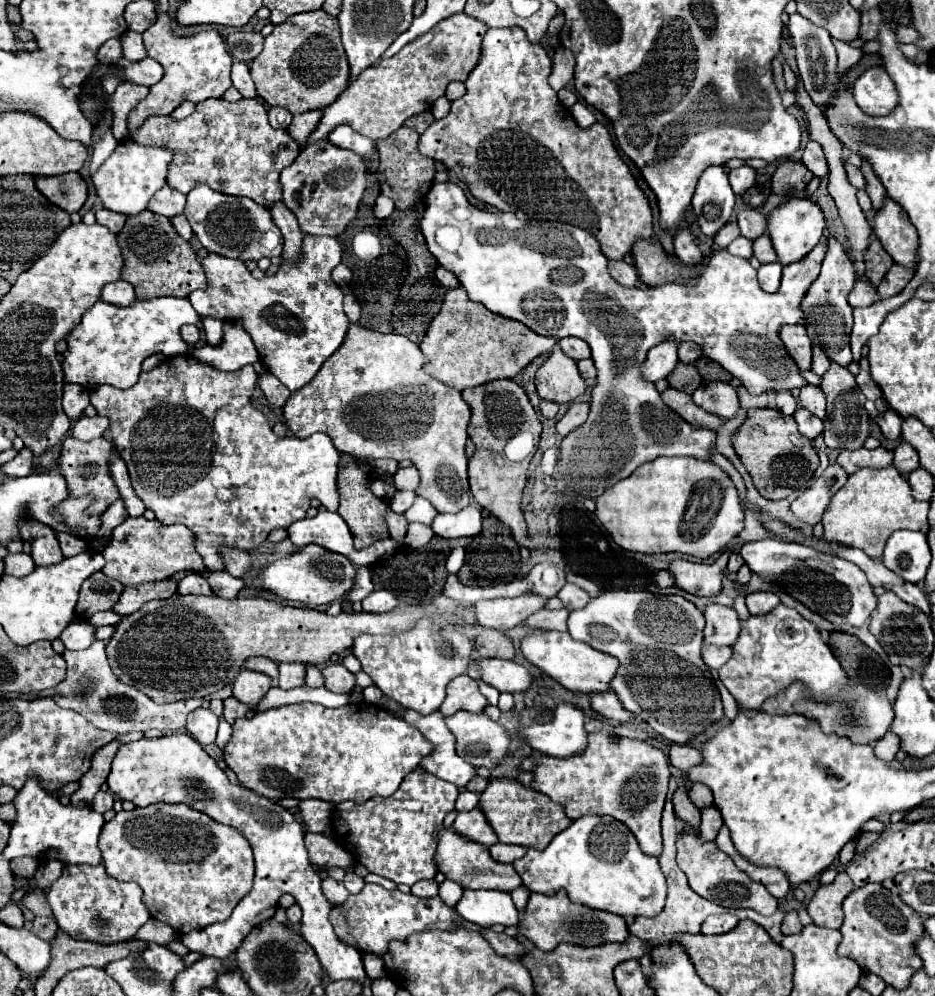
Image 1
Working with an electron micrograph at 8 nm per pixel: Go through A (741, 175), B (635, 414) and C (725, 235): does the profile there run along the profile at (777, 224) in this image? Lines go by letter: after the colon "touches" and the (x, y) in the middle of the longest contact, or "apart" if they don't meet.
A: apart
B: touches (808, 253)
C: apart

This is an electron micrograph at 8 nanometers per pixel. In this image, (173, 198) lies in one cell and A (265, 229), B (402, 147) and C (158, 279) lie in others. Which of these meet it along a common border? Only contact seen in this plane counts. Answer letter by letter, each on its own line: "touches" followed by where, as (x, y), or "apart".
A: touches (185, 203)
B: apart
C: touches (159, 214)

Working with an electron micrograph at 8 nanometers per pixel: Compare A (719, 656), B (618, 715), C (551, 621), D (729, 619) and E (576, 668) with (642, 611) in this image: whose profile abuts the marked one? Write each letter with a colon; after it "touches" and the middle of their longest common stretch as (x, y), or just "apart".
A: touches (701, 658)
B: touches (623, 704)
C: touches (567, 621)
D: touches (704, 627)
E: touches (600, 652)

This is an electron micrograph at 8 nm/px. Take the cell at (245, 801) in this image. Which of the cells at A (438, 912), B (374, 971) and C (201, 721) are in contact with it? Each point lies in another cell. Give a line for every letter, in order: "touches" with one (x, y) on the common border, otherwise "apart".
A: touches (338, 935)
B: touches (364, 967)
C: touches (194, 738)

